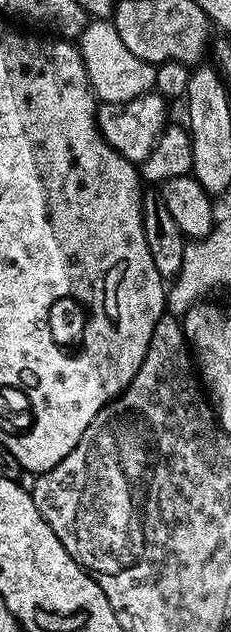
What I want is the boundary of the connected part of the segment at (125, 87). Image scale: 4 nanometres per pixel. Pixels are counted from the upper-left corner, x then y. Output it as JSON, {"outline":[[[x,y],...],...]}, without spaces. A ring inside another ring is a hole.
{"outline":[[[91,20],[77,37],[77,43],[91,88],[102,103],[129,102],[154,89],[156,65],[137,58],[137,54],[133,54],[133,50],[121,42],[121,34],[117,34],[111,20]]]}

